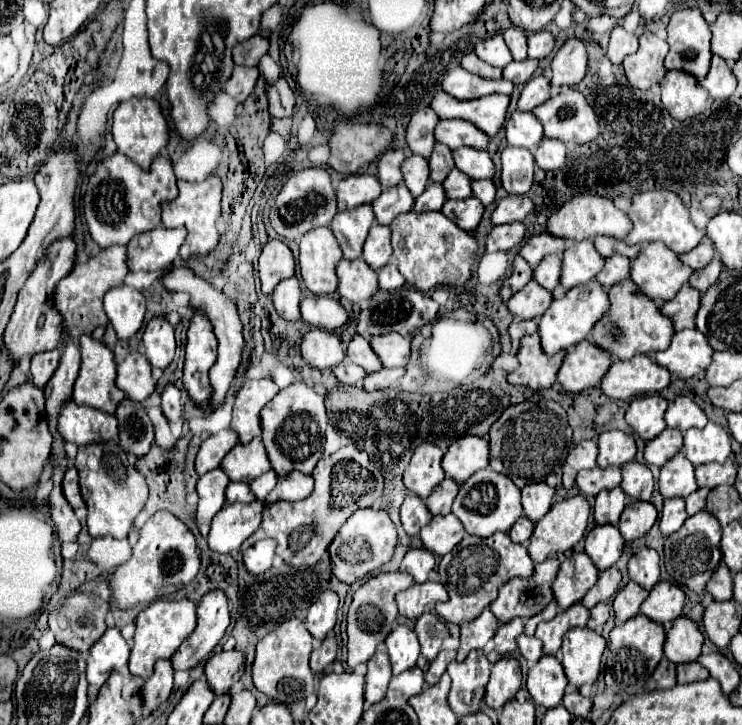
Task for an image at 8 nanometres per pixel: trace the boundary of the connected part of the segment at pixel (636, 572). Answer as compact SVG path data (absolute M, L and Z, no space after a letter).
M652 548L638 550L630 558L630 562L628 562L628 574L642 588L650 590L658 582L658 574L660 574L660 558L658 558L658 552L652 550Z

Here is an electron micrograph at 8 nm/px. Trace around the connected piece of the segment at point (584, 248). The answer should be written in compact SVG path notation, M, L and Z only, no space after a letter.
M592 240L572 242L562 256L562 278L560 284L568 290L578 284L586 284L596 278L596 274L604 268L604 256L596 250Z

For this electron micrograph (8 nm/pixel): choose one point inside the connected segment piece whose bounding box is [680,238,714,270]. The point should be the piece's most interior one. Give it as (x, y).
(702, 254)

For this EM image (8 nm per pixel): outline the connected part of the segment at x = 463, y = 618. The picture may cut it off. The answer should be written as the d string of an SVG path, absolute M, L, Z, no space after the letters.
M496 532L490 538L464 536L464 540L456 548L458 552L444 554L438 564L440 582L446 586L450 600L444 604L436 604L436 612L450 624L472 622L498 596L498 588L504 582L516 576L528 578L534 570L528 550L522 544L512 542L506 532Z

